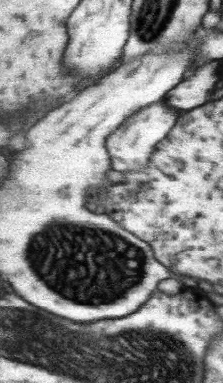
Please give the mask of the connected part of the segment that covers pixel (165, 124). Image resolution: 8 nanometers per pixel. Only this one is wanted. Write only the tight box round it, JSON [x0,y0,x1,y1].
[108,101,179,171]

